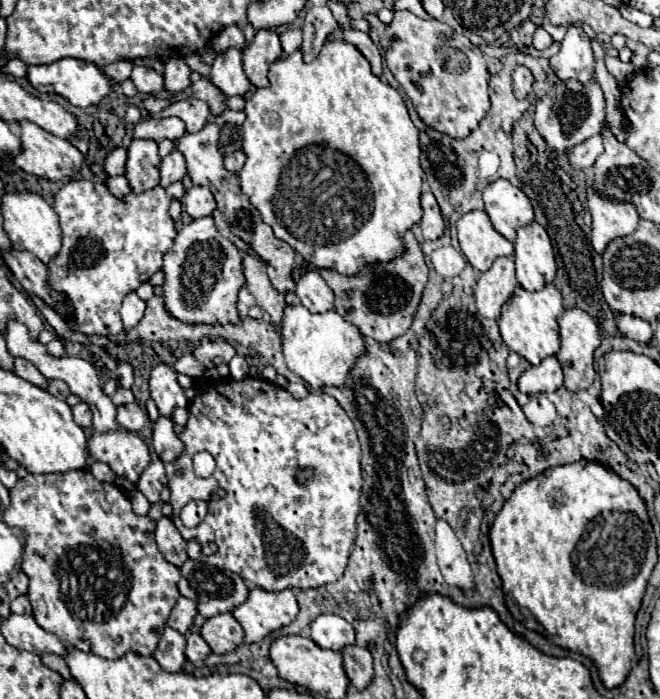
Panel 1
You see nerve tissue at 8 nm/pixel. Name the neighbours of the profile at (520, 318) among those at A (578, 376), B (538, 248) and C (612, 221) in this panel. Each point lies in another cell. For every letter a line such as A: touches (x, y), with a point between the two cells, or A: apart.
A: touches (558, 330)
B: touches (536, 289)
C: apart

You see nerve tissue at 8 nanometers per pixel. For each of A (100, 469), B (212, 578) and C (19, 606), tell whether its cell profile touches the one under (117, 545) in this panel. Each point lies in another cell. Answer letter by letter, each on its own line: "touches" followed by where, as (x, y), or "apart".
A: touches (98, 479)
B: touches (178, 581)
C: touches (30, 603)

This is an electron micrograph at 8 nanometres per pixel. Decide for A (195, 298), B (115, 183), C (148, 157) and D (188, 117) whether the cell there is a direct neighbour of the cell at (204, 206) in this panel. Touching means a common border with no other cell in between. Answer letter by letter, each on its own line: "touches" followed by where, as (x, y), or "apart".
A: touches (199, 217)
B: apart
C: apart
D: apart

